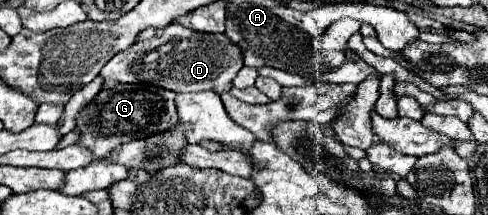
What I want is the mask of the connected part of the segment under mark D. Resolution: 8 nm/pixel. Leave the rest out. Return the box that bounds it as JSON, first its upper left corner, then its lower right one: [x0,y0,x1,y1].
[100,23,242,95]

